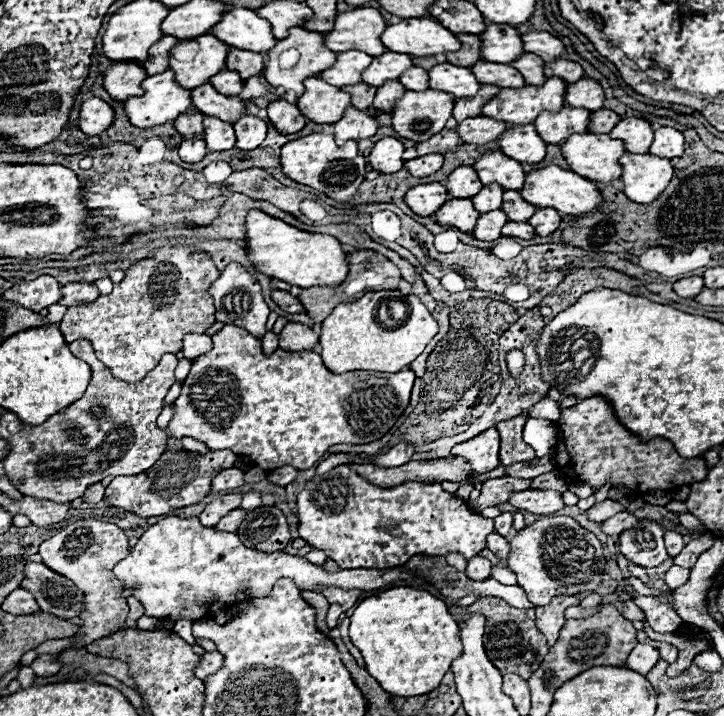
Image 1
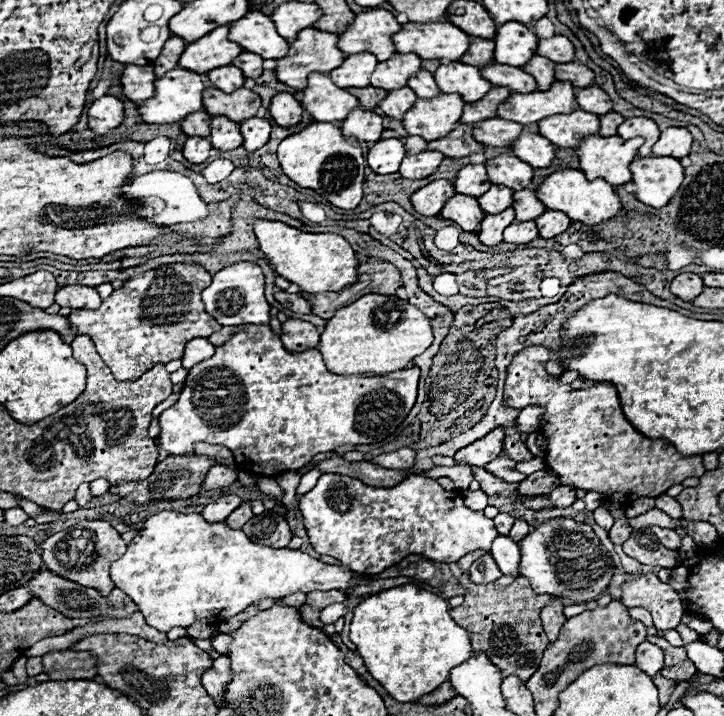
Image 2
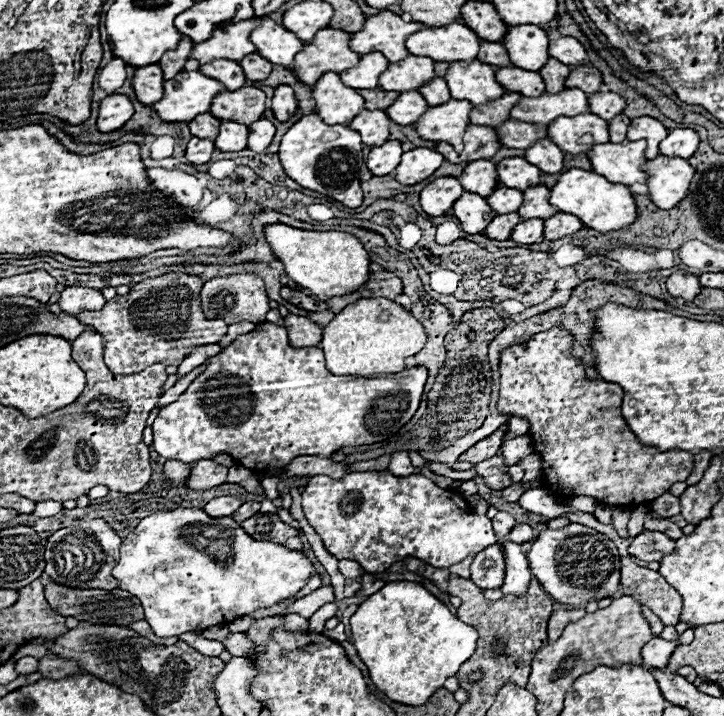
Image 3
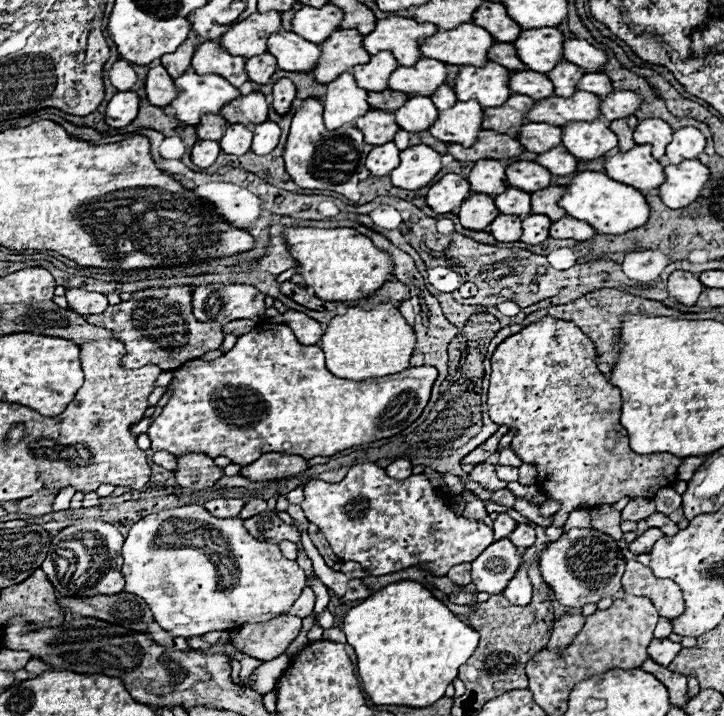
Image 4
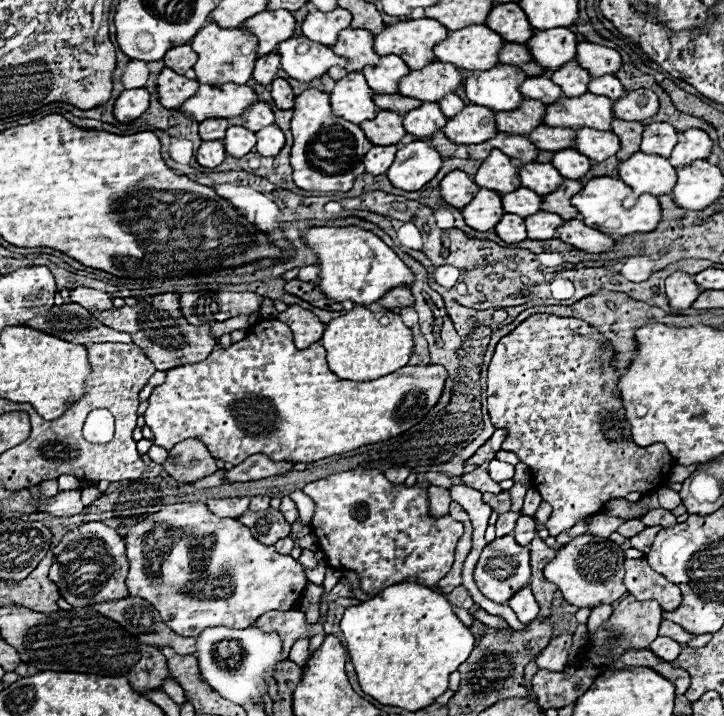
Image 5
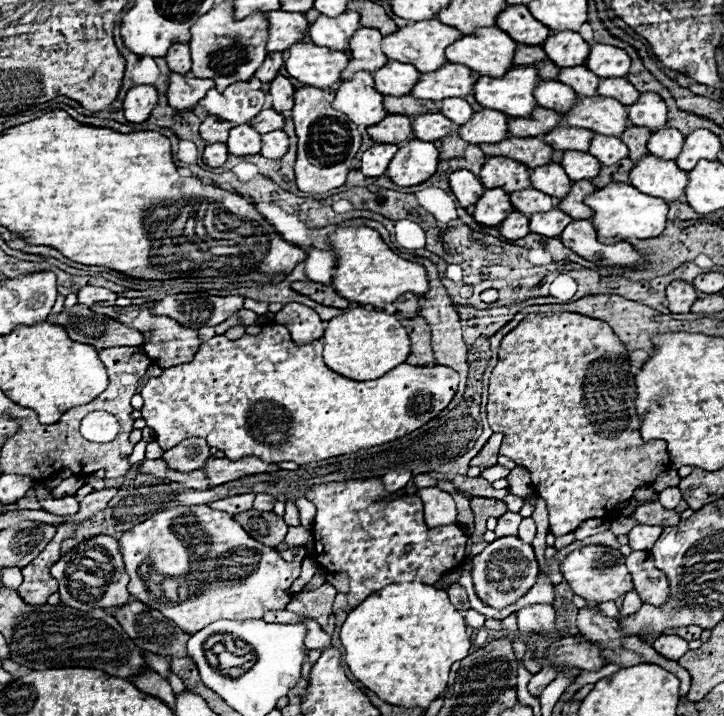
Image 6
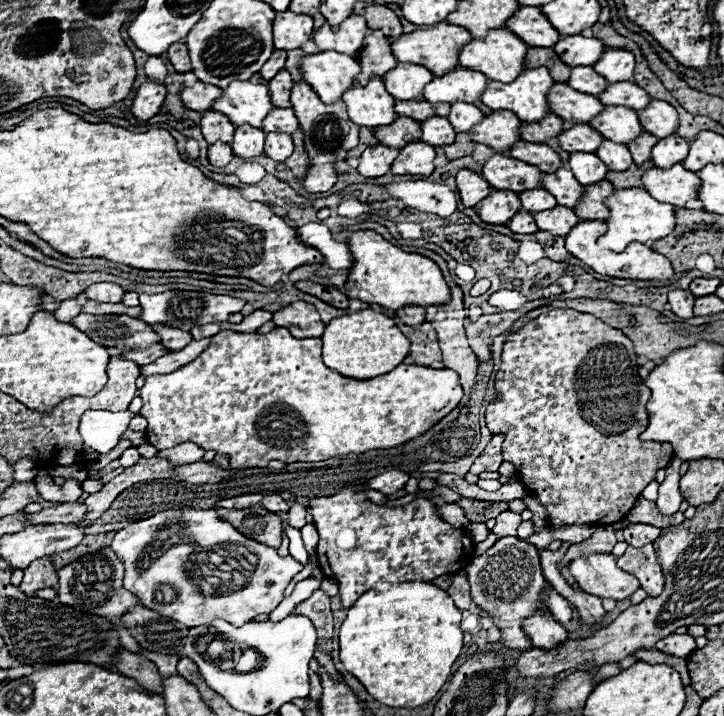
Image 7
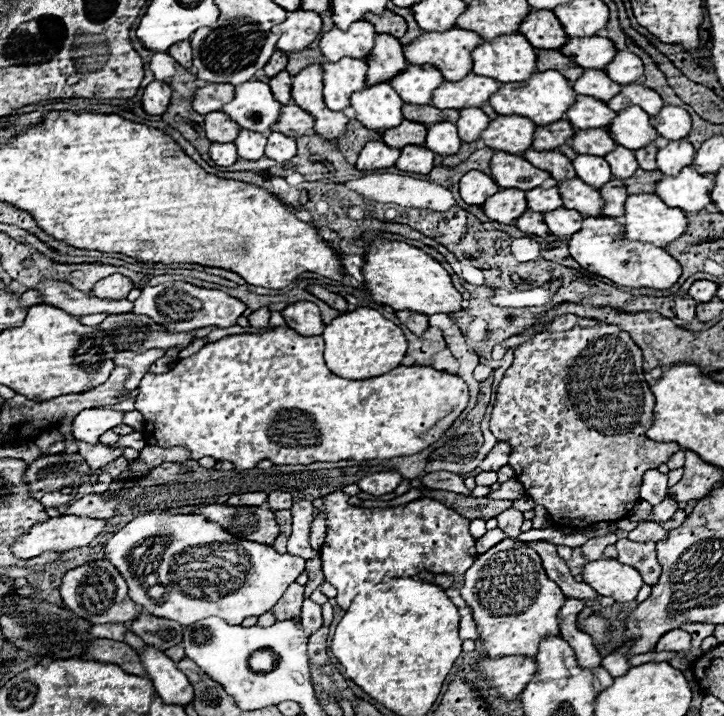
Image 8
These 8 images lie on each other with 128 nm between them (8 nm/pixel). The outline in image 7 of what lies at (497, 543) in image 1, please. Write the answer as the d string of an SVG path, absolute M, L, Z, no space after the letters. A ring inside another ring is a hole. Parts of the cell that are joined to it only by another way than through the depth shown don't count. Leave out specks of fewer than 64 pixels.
M548 608L538 610L536 614L524 618L522 630L530 636L532 644L542 650L550 650L552 646L558 646L568 638L568 632L556 618L552 618L552 612Z

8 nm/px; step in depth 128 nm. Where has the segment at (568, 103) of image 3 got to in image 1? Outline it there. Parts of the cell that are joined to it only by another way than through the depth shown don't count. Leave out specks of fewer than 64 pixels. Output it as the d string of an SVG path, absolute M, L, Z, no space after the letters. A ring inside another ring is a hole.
M546 78L542 86L502 88L496 98L482 108L482 116L506 124L530 124L542 110L556 112L564 106L564 84L560 78Z

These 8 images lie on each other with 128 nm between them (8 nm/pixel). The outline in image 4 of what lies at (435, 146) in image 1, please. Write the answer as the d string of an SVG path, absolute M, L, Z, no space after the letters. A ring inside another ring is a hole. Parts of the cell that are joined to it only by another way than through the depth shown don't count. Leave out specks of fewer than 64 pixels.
M480 130L478 140L470 148L448 146L448 150L446 150L446 154L452 154L454 160L460 160L460 162L476 162L482 158L508 160L522 152L524 152L524 148L520 144L516 144L514 138L510 138L508 134L494 132L494 130Z

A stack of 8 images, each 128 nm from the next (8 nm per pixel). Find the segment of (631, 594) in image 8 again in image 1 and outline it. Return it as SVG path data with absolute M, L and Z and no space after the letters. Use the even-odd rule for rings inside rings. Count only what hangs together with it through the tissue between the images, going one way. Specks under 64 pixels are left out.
M544 516L510 540L508 568L518 576L530 602L548 604L556 596L594 592L606 572L606 558L598 538L570 516Z

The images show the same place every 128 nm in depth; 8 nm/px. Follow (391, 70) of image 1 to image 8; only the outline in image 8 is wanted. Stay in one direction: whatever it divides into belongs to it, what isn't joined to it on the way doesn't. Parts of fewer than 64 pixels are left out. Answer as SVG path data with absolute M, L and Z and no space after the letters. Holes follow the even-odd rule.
M468 74L462 80L448 82L444 80L438 90L432 92L432 106L444 110L444 108L480 108L488 98L500 88L500 82L488 78L488 76L478 76L478 74Z

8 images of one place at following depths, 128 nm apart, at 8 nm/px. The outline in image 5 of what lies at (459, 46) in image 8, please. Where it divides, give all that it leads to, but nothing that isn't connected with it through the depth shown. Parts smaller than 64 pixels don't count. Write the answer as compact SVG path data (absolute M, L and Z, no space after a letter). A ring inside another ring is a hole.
M418 18L418 20L402 20L386 26L380 34L374 36L376 54L396 54L400 56L408 68L418 70L434 60L432 46L448 34L448 30L436 20Z

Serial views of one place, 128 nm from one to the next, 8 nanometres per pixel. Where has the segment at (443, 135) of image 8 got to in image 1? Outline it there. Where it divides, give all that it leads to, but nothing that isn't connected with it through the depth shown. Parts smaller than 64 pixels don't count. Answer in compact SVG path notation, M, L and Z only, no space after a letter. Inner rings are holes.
M398 80L384 82L384 86L378 86L378 90L376 90L376 96L374 96L374 104L372 106L378 108L378 110L384 110L384 112L390 112L392 106L394 106L394 102L398 98L402 98L404 92L406 90L404 90L404 86L400 86Z

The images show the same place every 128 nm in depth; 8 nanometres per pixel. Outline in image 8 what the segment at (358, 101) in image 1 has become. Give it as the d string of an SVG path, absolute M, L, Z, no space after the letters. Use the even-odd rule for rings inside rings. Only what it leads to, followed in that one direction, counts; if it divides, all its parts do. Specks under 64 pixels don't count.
M402 104L402 114L406 120L420 122L420 124L434 124L434 122L456 122L458 110L436 110L434 106L412 106Z

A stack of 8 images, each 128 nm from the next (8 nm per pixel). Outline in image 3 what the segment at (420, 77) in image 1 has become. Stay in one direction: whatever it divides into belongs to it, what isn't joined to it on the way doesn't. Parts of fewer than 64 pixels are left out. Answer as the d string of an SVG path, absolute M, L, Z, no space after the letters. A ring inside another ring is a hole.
M432 78L432 82L426 82L424 86L420 86L420 94L424 96L424 100L428 102L428 106L436 106L442 102L448 102L448 86L444 82L444 78Z

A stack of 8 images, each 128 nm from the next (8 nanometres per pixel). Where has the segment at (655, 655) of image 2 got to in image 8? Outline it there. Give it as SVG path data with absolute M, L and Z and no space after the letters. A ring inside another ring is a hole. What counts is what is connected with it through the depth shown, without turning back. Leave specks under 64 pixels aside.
M676 628L676 630L670 630L668 634L664 634L660 638L660 642L656 644L656 652L678 652L678 654L684 654L684 652L690 652L692 644L690 644L690 634Z

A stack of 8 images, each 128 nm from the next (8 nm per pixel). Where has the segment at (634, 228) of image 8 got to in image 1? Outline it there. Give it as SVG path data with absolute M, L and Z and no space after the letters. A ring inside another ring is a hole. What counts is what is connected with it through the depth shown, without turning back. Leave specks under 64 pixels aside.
M554 164L528 172L526 180L524 180L524 188L520 190L520 194L532 206L554 208L560 214L580 216L580 214L588 214L588 212L596 210L596 206L600 206L600 194L598 194L598 188L592 180L586 180L586 178L578 176L576 172L564 170L564 168L554 166Z

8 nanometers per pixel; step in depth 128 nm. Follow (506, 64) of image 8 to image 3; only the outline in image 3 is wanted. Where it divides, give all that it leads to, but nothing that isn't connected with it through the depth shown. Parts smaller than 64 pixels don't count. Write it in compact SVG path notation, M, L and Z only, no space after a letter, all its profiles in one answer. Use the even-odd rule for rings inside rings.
M452 22L440 28L422 28L406 38L414 56L428 56L436 62L470 62L478 54L480 38L464 24Z

